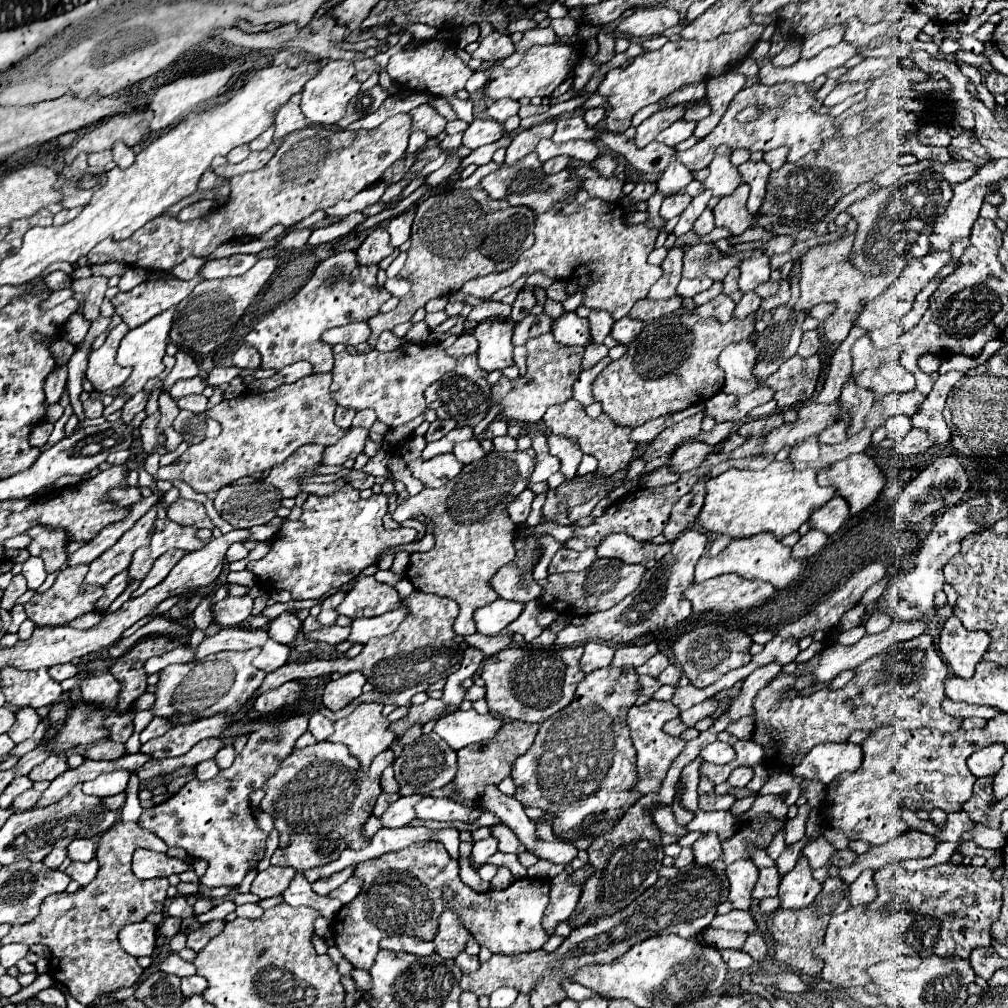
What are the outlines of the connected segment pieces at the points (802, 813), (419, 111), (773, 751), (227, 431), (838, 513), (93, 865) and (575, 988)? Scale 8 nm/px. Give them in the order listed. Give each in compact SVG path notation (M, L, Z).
M805 803L799 807L797 817L793 821L785 823L785 845L793 845L805 837L805 823L807 823L809 811L811 811L811 807Z
M419 105L413 111L409 111L411 117L411 131L423 131L427 137L437 137L445 131L447 121L429 105Z
M923 633L921 637L915 637L911 641L893 643L887 651L873 655L865 663L861 663L855 671L855 677L843 687L843 689L817 689L811 695L797 695L797 697L785 697L787 691L793 689L797 677L795 675L777 675L767 687L763 687L755 701L755 731L751 735L751 741L759 743L765 749L765 763L769 767L795 767L801 763L801 759L817 745L817 743L845 743L849 735L857 729L875 729L879 725L897 725L901 729L913 729L913 727L935 727L941 731L957 731L961 727L961 717L951 717L943 713L941 703L945 699L943 693L943 681L947 679L949 669L935 651L933 637Z
M315 373L299 379L297 383L281 385L269 393L245 391L233 399L223 399L219 405L207 409L207 415L221 425L219 437L191 445L175 465L159 467L157 479L181 479L197 493L211 493L235 483L241 477L273 469L301 445L335 445L347 429L333 423L337 405L329 395L329 385L331 373Z
M833 497L831 501L827 501L825 505L817 507L811 517L811 529L819 529L825 535L833 535L841 529L841 525L847 521L849 517L849 505L843 497Z
M91 859L91 861L87 861L87 863L71 863L71 865L65 869L65 873L67 873L73 881L77 881L79 885L87 885L87 883L97 875L97 871L99 871L97 859Z
M565 979L562 982L562 987L567 993L567 997L575 1001L581 1001L585 998L600 996L599 994L587 989L579 984L572 983L570 980Z

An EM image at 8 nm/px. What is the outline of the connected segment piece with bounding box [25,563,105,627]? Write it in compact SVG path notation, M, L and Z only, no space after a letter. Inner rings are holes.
M81 563L81 565L75 565L75 567L67 567L63 569L55 583L45 591L45 593L35 593L31 597L29 603L25 603L25 611L27 611L27 617L35 623L35 625L49 625L49 627L57 627L57 625L67 625L71 623L75 617L83 615L83 613L91 613L95 609L95 603L97 599L103 595L105 587L95 587L95 585L87 585L87 589L81 591L81 583L85 579L89 571L89 565L87 563Z

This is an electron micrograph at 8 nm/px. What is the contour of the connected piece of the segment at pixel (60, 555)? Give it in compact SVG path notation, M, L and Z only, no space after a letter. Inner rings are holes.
M33 523L25 533L31 537L31 545L27 547L29 553L45 561L45 571L47 573L59 571L65 561L69 543L69 535L65 533L65 529Z

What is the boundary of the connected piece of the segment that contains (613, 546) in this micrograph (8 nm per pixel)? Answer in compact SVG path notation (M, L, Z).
M625 533L609 535L603 539L601 547L597 547L599 557L619 559L623 563L639 563L645 569L655 567L657 561L661 561L671 551L671 543L655 545L655 543L641 543Z

